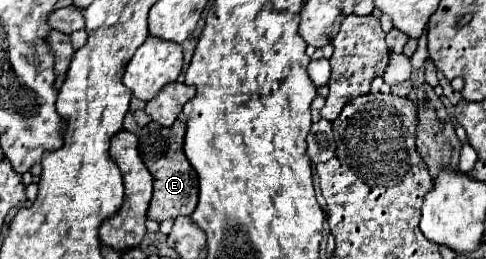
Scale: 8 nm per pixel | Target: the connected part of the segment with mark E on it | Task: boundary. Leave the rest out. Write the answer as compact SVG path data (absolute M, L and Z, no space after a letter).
M177 120L173 126L165 128L155 122L149 122L139 132L139 154L153 176L153 198L147 210L147 218L155 222L163 222L177 216L187 216L197 206L197 174L187 162L183 154L183 136L185 136L185 122Z

